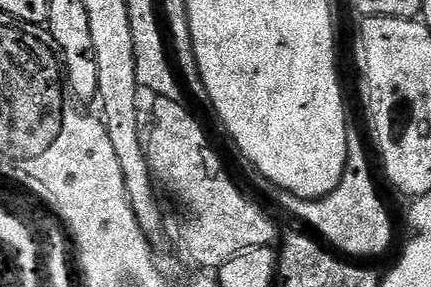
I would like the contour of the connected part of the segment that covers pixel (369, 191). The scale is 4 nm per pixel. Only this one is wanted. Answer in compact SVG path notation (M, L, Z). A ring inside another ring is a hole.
M356 129L348 130L348 141L350 142L350 144L348 145L348 153L350 155L346 159L346 172L344 173L344 177L340 181L340 185L336 185L336 189L332 189L332 193L328 193L323 199L301 199L300 197L296 197L292 193L280 190L275 190L273 194L275 201L278 202L279 205L282 206L283 209L286 210L292 218L299 219L299 221L302 223L307 223L307 225L311 227L307 228L309 228L309 230L313 232L315 236L321 237L323 240L325 240L325 242L329 244L329 246L333 248L335 252L341 253L343 256L346 257L353 257L355 260L358 261L370 261L370 258L372 258L373 255L382 255L385 253L386 250L389 249L390 242L392 242L394 239L394 227L392 224L390 224L390 215L388 212L386 212L386 207L384 204L382 204L381 197L378 196L378 187L376 184L374 184L373 173L370 172L370 159L368 156L366 156L366 147L364 144L361 143L361 139L362 135L360 132L356 131Z

